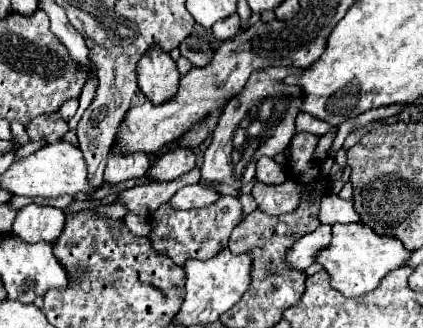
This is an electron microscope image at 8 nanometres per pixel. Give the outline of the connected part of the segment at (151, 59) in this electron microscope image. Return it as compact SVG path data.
M154 45L148 53L142 55L136 73L138 73L140 91L152 103L160 105L160 101L168 101L168 97L174 97L180 73L176 69L174 59L158 45Z

